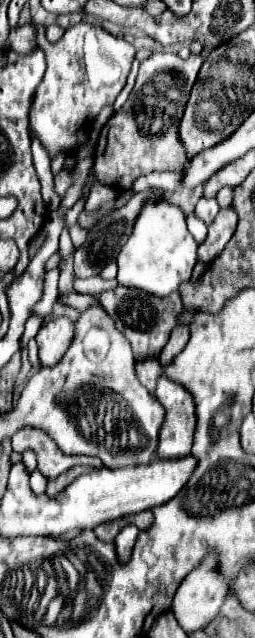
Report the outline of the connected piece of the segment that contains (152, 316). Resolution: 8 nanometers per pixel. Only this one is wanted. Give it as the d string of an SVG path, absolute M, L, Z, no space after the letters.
M118 286L110 292L102 292L100 302L102 302L104 310L110 314L110 318L116 322L116 326L122 328L124 336L132 344L134 356L144 356L144 350L146 352L160 352L164 348L164 344L168 342L172 328L178 324L176 318L184 308L180 292L172 292L166 298L158 298L148 292L142 292L136 288L122 288L122 286Z

